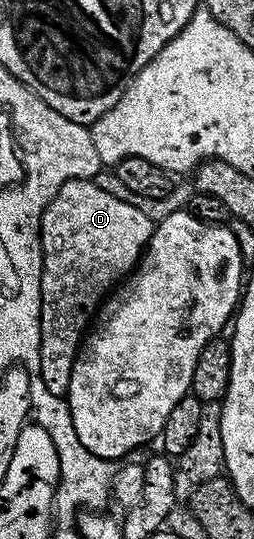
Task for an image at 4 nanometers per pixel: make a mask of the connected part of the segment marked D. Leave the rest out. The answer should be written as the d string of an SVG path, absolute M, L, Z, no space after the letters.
M74 179L62 183L62 187L58 191L58 195L54 195L54 199L50 199L50 203L46 207L46 211L42 215L42 223L40 224L40 238L42 239L42 299L40 300L40 374L42 375L42 383L46 383L46 391L50 391L50 395L55 397L67 398L68 388L70 387L70 375L74 371L74 363L76 357L80 354L80 347L86 337L86 330L93 324L94 318L102 304L102 302L113 292L114 287L119 286L135 270L140 264L140 258L144 255L144 250L148 247L148 240L152 237L154 222L151 221L146 214L138 207L132 206L122 199L115 198L110 192L104 191L98 187L92 179L83 181L82 179Z

